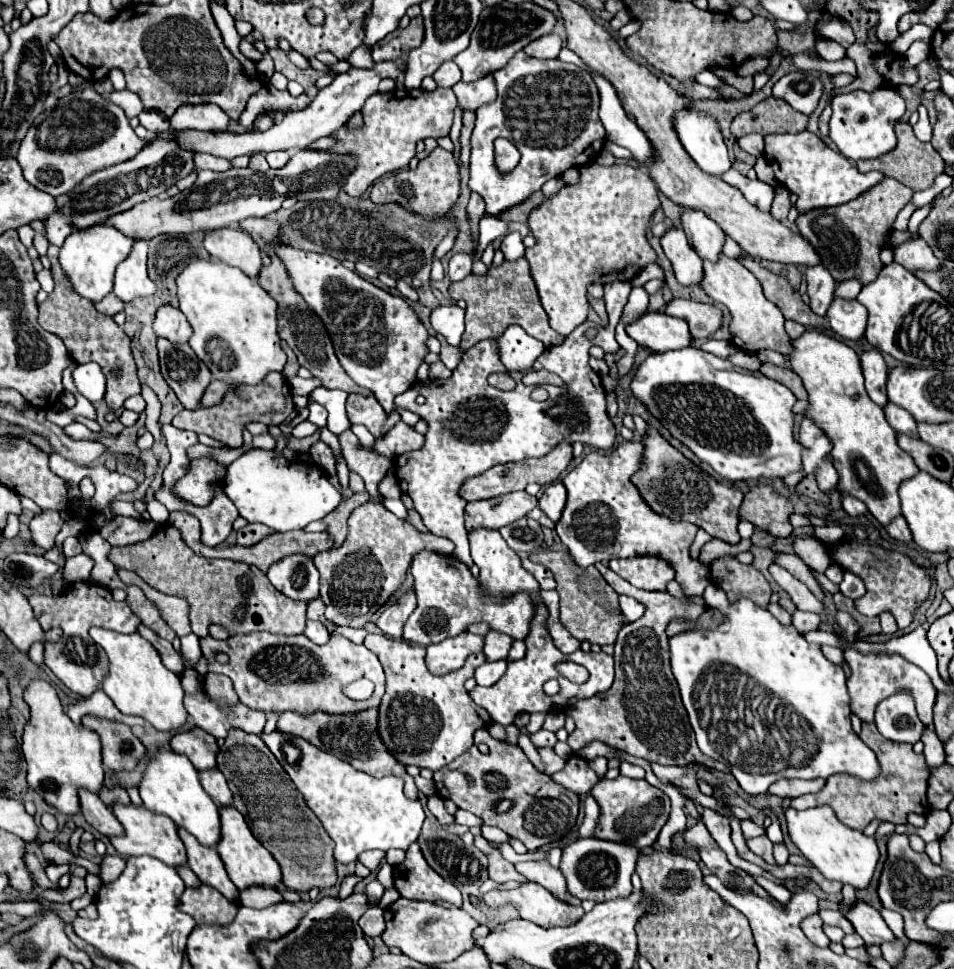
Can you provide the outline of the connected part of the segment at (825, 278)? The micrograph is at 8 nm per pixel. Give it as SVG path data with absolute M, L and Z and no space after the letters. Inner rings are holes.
M823 266L807 268L805 278L807 278L807 294L811 298L811 310L817 312L819 316L825 316L837 286L835 280L831 280L831 274Z

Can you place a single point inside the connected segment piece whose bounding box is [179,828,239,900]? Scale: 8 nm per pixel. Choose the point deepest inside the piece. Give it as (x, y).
(205, 862)

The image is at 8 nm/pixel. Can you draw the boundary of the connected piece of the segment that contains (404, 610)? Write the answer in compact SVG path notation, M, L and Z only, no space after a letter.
M409 590L405 592L393 606L385 608L379 618L375 620L375 624L381 628L381 632L389 638L397 638L401 640L401 634L403 634L403 624L407 620L407 616L415 610L415 592Z

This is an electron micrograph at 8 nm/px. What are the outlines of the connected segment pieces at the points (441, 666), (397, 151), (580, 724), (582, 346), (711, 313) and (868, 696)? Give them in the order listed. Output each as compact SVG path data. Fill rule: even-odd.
M457 634L441 644L427 646L427 666L433 674L447 674L463 666L469 652L481 652L485 638L479 634Z
M395 88L387 94L373 94L367 98L361 108L363 124L357 128L337 128L331 138L335 144L329 148L333 154L349 154L357 160L355 170L343 182L343 190L349 196L363 196L367 188L385 174L407 168L415 156L415 146L425 138L443 138L449 136L453 124L453 110L457 106L455 92L437 88L435 92L427 90L407 90Z
M597 562L595 568L601 572L601 576L617 594L631 596L643 602L645 616L639 618L637 622L627 624L617 636L615 654L613 654L615 658L613 686L607 692L587 700L579 700L575 706L565 710L569 716L573 716L577 724L567 738L567 744L571 746L571 750L579 750L583 748L583 744L591 740L603 740L605 744L617 750L623 750L637 758L645 758L649 762L659 762L665 766L687 766L695 762L695 764L705 764L711 770L729 772L729 768L723 762L705 756L697 748L693 728L681 704L679 688L675 684L675 678L671 676L671 664L667 652L667 644L669 644L669 638L665 634L667 624L673 618L687 618L687 620L699 618L707 610L703 596L675 598L669 592L641 590L621 580L621 576L617 576L611 568L607 568L601 562Z
M615 280L605 284L603 300L607 306L609 324L603 328L593 322L585 322L575 328L561 346L547 348L535 360L533 370L551 370L567 382L565 388L545 386L549 392L549 400L545 402L535 402L531 398L533 386L525 386L521 382L521 372L515 374L517 386L513 392L497 390L487 382L489 372L505 372L505 366L499 358L499 344L495 340L481 340L463 352L451 378L431 380L425 386L413 384L409 390L395 398L395 406L411 410L427 422L425 444L419 450L407 452L395 460L395 478L399 482L399 488L413 500L415 510L419 512L427 530L435 536L449 538L455 544L453 556L463 564L473 564L469 556L467 530L463 524L463 508L467 502L463 502L457 494L463 480L477 476L495 464L545 456L563 440L583 442L601 450L609 450L615 444L617 434L607 414L607 400L601 378L599 374L591 372L591 366L587 362L589 348L593 344L603 346L605 353L616 353L619 350L619 344L615 340L615 326L621 318L623 306L627 304L629 292L631 282ZM589 328L597 330L595 338L587 338ZM419 394L427 398L423 406L415 402Z
M673 298L665 306L665 314L669 316L683 316L689 324L689 332L693 338L709 338L721 326L721 310L713 304L693 302L685 298Z
M847 648L843 650L845 662L851 668L851 676L847 678L847 688L849 688L849 696L851 696L851 710L853 714L861 720L861 722L875 722L875 706L885 700L887 696L891 696L895 690L899 688L913 688L913 698L915 698L915 706L917 706L917 714L921 718L923 724L931 726L933 724L933 704L935 704L935 696L937 690L935 686L931 686L929 676L917 668L915 664L911 664L909 660L905 660L899 654L863 654L857 648Z

